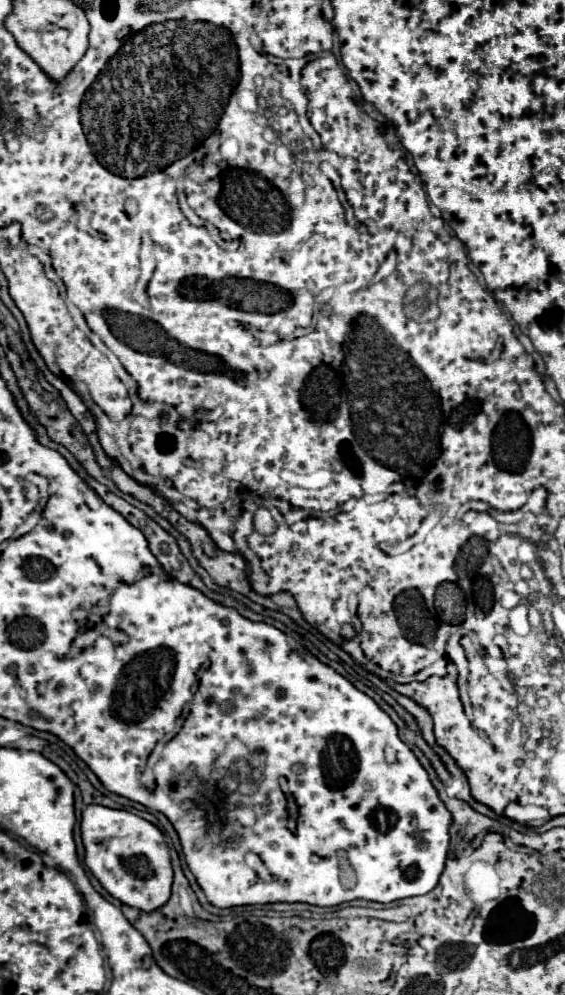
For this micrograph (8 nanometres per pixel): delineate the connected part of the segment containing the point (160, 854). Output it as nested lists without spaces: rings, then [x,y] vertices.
[[[91,804],[81,814],[81,836],[87,868],[113,898],[143,912],[153,912],[169,900],[173,868],[165,838],[157,826],[127,810]]]

